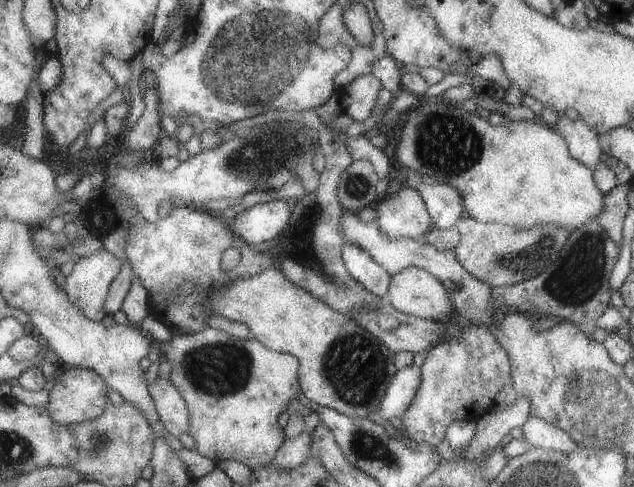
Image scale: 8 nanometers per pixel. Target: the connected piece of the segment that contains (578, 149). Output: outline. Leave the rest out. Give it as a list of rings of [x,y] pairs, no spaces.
[[[561,115],[554,128],[558,135],[566,140],[569,154],[574,159],[592,170],[598,165],[603,153],[598,134],[592,131],[582,118],[578,117],[573,121]]]

